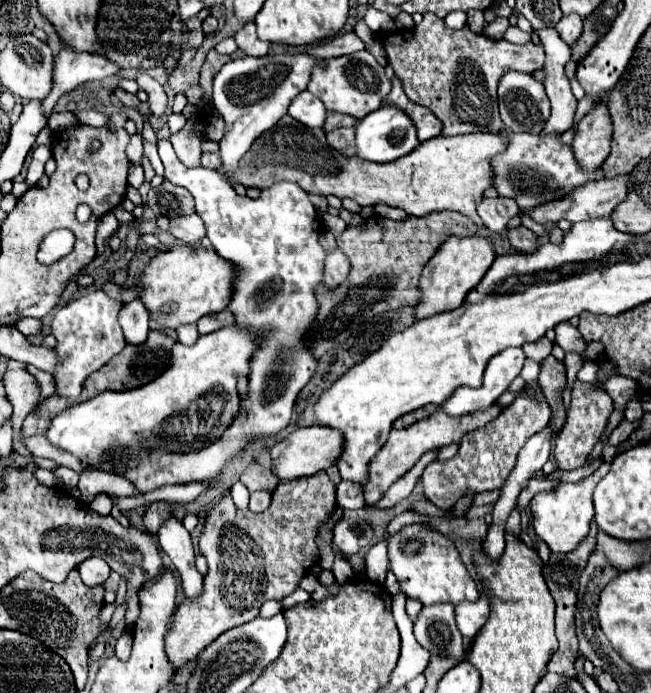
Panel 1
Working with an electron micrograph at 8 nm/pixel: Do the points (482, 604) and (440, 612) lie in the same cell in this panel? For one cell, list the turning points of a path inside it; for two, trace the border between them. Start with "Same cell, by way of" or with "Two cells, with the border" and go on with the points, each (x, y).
Two cells, with the border (454, 606), (455, 621), (457, 627), (459, 628), (459, 631), (461, 632), (462, 638)

